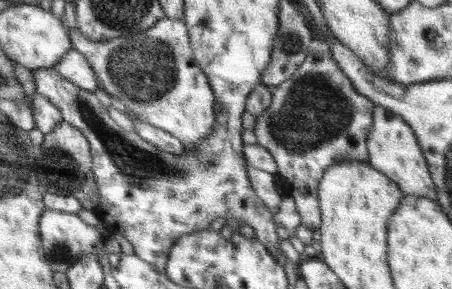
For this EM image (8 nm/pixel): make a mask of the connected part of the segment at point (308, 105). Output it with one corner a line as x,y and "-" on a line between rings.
312,39
306,59
290,79
276,86
270,105
256,118
256,143
267,149
277,165
276,175
284,195
295,200
301,224
310,230
321,227
317,184
324,170
336,162
369,162
367,143
375,103
358,93
352,81
331,64
326,41

